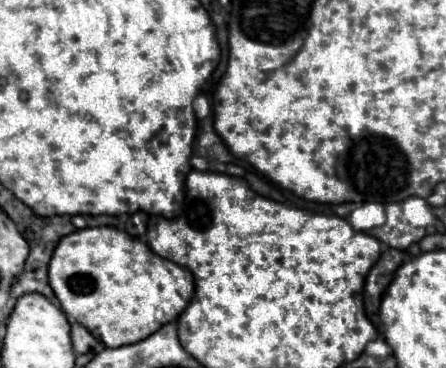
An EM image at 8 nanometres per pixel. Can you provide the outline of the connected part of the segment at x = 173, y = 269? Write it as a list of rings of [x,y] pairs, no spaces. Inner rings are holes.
[[[112,226],[64,236],[52,254],[48,282],[68,318],[86,326],[108,348],[140,342],[166,322],[174,322],[194,294],[194,278],[186,268],[160,258],[148,244]]]

